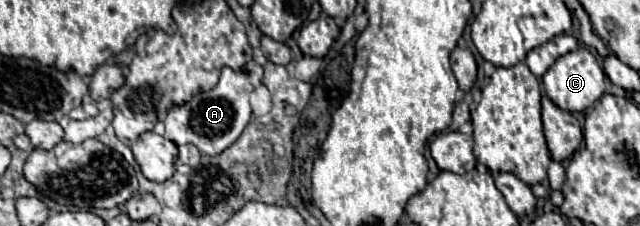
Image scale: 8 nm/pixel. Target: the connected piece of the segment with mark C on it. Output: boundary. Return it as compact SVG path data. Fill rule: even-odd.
M580 46L578 50L568 52L562 58L558 58L548 68L548 72L542 76L542 82L544 82L546 96L558 108L562 108L566 112L582 112L582 110L590 108L604 94L604 70L600 68L594 54L584 46Z

